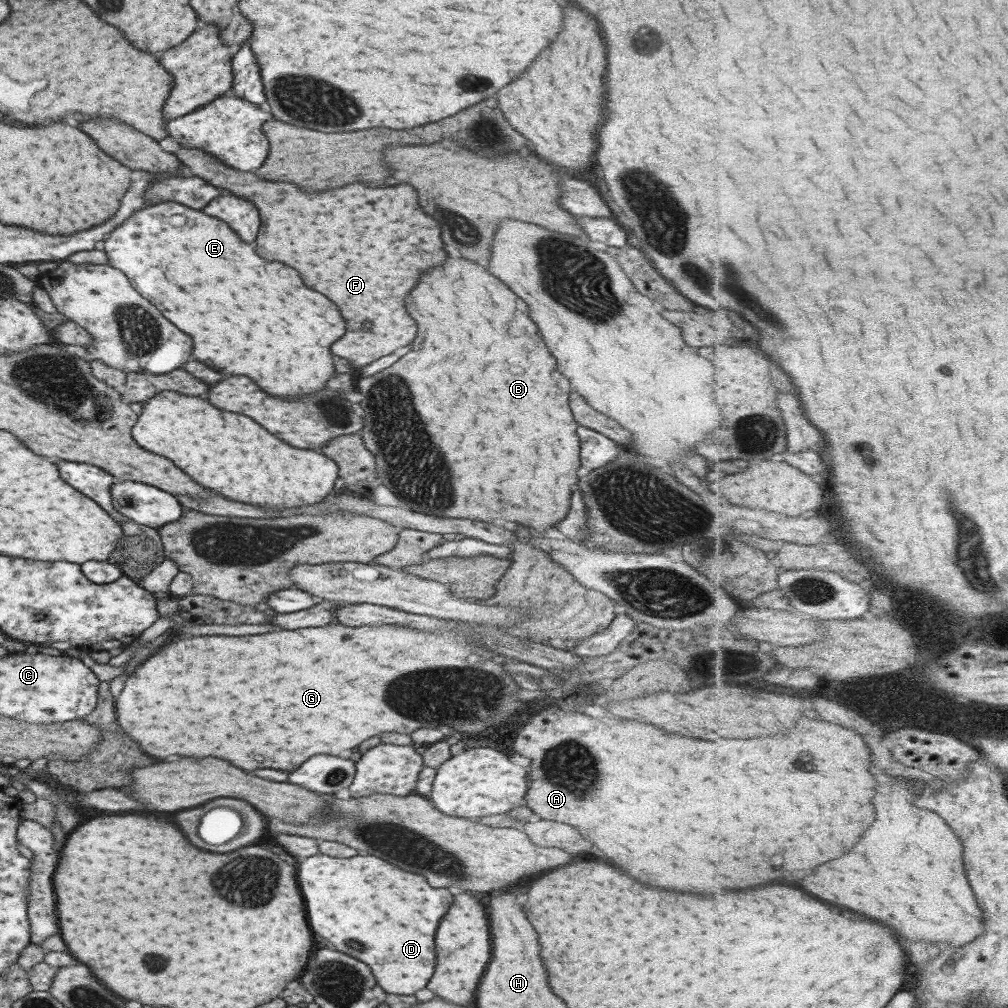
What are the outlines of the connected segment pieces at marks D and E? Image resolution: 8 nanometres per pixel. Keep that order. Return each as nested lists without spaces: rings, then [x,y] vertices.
[[[323,854],[297,860],[297,884],[305,902],[307,922],[313,934],[325,938],[335,950],[365,962],[371,968],[371,974],[375,976],[377,984],[387,994],[411,996],[427,984],[429,976],[433,974],[433,962],[435,962],[433,934],[441,916],[445,914],[445,910],[453,900],[445,888],[435,890],[427,886],[423,876],[403,872],[381,858],[373,856],[329,858]]]
[[[177,202],[153,204],[137,210],[115,228],[103,251],[108,266],[121,270],[145,300],[191,338],[191,354],[205,366],[227,376],[247,376],[265,394],[281,398],[303,398],[321,390],[333,376],[329,346],[345,332],[339,310],[323,294],[303,288],[299,274],[289,266],[259,258],[222,220]]]

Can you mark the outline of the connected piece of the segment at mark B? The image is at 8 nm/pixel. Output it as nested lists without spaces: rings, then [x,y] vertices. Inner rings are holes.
[[[449,258],[443,266],[433,268],[421,276],[417,286],[407,294],[405,308],[407,308],[407,314],[417,322],[417,336],[411,342],[411,350],[405,356],[401,356],[401,360],[397,360],[395,364],[382,370],[383,376],[375,373],[367,378],[361,378],[357,382],[357,390],[355,390],[358,400],[355,399],[351,406],[352,410],[362,416],[363,428],[360,428],[359,435],[364,447],[373,455],[379,482],[397,496],[401,508],[422,512],[429,516],[467,518],[467,520],[489,522],[495,518],[505,518],[505,514],[503,514],[505,504],[513,504],[513,506],[525,508],[531,514],[527,518],[527,522],[519,520],[517,524],[537,530],[537,532],[541,532],[542,536],[545,530],[551,526],[535,526],[535,524],[561,522],[561,518],[565,518],[567,508],[569,508],[571,484],[575,484],[575,480],[577,480],[575,472],[580,464],[580,460],[577,458],[578,436],[575,436],[575,428],[578,426],[569,412],[569,406],[567,406],[567,392],[571,390],[569,382],[555,370],[555,360],[549,356],[541,336],[537,334],[537,326],[529,320],[525,302],[521,302],[521,298],[511,294],[505,284],[501,284],[497,278],[487,274],[479,264],[467,262],[463,258]],[[397,384],[399,384],[399,388],[405,388],[405,392],[413,392],[413,394],[397,394]]]

